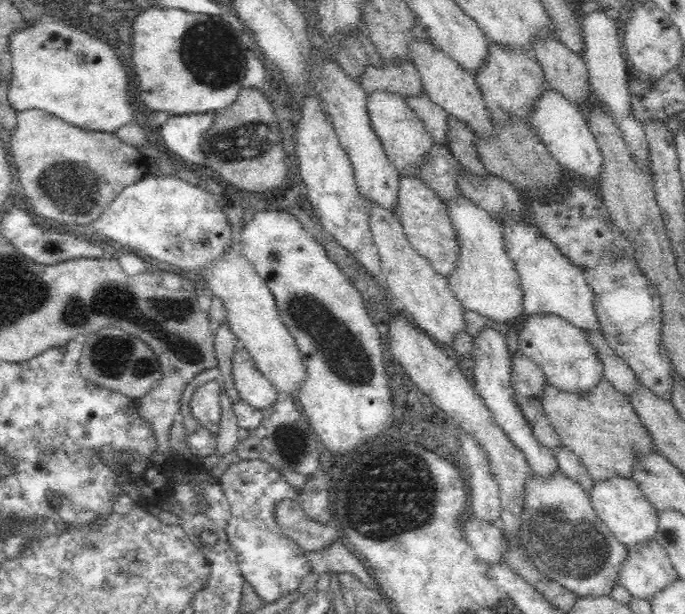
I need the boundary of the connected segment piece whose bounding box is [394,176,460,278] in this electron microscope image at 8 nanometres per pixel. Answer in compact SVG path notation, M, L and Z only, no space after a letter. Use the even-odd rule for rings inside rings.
M400 178L400 194L398 194L398 204L394 210L400 226L404 228L408 240L412 242L412 246L418 250L418 254L422 254L424 258L428 258L428 262L432 264L432 268L450 278L450 274L456 270L456 260L458 260L458 234L452 228L452 220L450 220L450 212L444 204L444 200L436 194L436 190L432 190L432 186L426 186L422 180L418 178Z

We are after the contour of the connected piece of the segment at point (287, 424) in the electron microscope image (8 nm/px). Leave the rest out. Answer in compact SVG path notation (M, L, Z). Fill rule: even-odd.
M278 398L276 402L272 402L272 406L264 408L262 414L264 414L262 424L256 430L250 430L250 434L238 442L236 452L244 460L260 460L260 462L264 460L278 472L296 470L306 478L314 476L318 472L316 468L320 466L320 460L316 460L318 436L310 426L306 414L300 410L298 402L294 402L292 398Z

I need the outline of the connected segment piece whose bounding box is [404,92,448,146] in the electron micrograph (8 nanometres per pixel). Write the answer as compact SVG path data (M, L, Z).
M422 92L420 96L404 98L404 100L418 114L418 118L426 124L426 130L432 134L434 142L438 146L446 146L446 138L448 138L448 112L442 110L442 106L438 106L436 102L432 102L426 92Z

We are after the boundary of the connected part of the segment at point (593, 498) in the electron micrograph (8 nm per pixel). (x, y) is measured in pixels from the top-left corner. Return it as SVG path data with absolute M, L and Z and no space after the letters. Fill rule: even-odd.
M608 478L604 482L594 482L594 488L590 490L590 502L594 506L594 512L598 518L616 534L616 538L626 546L636 546L636 544L648 544L656 538L660 514L652 508L648 502L646 494L642 492L640 484L634 478Z

